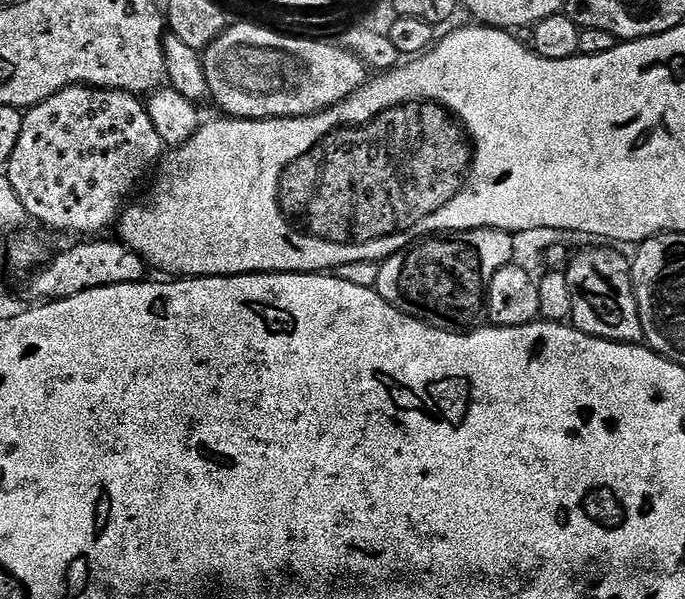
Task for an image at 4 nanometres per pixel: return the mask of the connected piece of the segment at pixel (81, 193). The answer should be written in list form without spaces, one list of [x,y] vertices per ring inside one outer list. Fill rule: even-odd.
[[[63,88],[41,104],[27,109],[23,118],[22,134],[18,134],[18,146],[14,146],[14,154],[8,159],[6,175],[29,217],[60,232],[100,234],[103,228],[111,224],[113,227],[119,221],[120,213],[135,197],[132,195],[140,179],[161,163],[166,152],[166,145],[162,138],[158,138],[158,130],[154,130],[154,122],[150,122],[150,114],[141,97],[130,92],[117,92],[115,88]]]

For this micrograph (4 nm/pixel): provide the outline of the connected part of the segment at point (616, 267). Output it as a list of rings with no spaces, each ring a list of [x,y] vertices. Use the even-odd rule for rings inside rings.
[[[580,252],[570,264],[571,260],[567,265],[566,275],[575,292],[574,304],[578,309],[578,316],[580,312],[580,331],[603,340],[643,341],[644,331],[640,325],[631,267],[627,263],[616,264],[616,256],[612,252]]]

